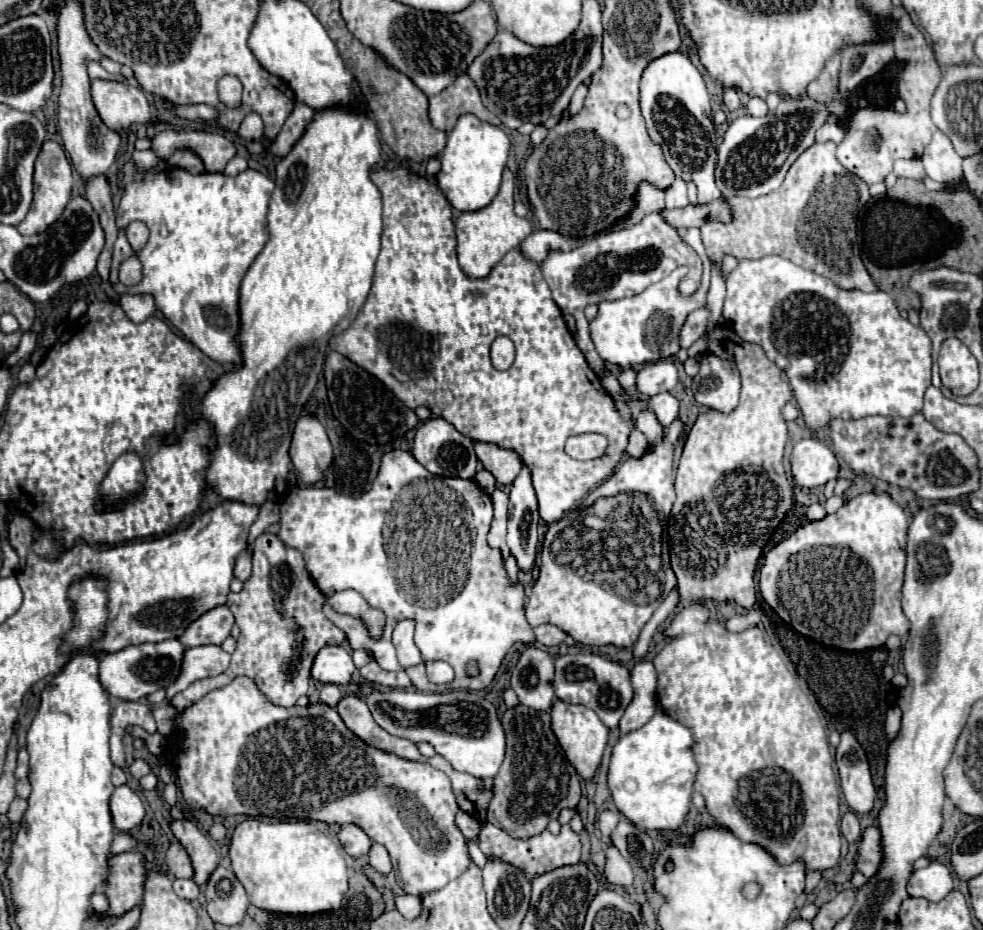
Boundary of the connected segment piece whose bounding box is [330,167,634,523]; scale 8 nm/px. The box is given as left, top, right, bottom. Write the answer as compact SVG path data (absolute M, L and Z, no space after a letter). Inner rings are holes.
M402 167L394 171L378 169L372 173L372 181L378 185L384 203L382 249L372 289L354 323L334 335L330 347L380 379L406 407L416 409L424 405L432 415L456 425L466 437L516 451L530 469L540 519L544 523L560 521L624 459L634 419L618 413L614 399L588 367L534 261L516 247L486 277L472 279L458 265L452 207L436 183ZM500 335L510 337L516 345L514 365L506 371L494 369L488 355L492 341ZM584 433L608 437L608 455L604 455L604 461L574 461L566 455L566 439Z

